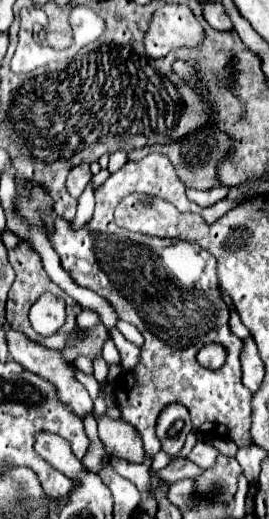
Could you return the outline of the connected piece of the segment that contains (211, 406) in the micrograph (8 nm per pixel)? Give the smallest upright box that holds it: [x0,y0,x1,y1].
[17,153,253,455]

